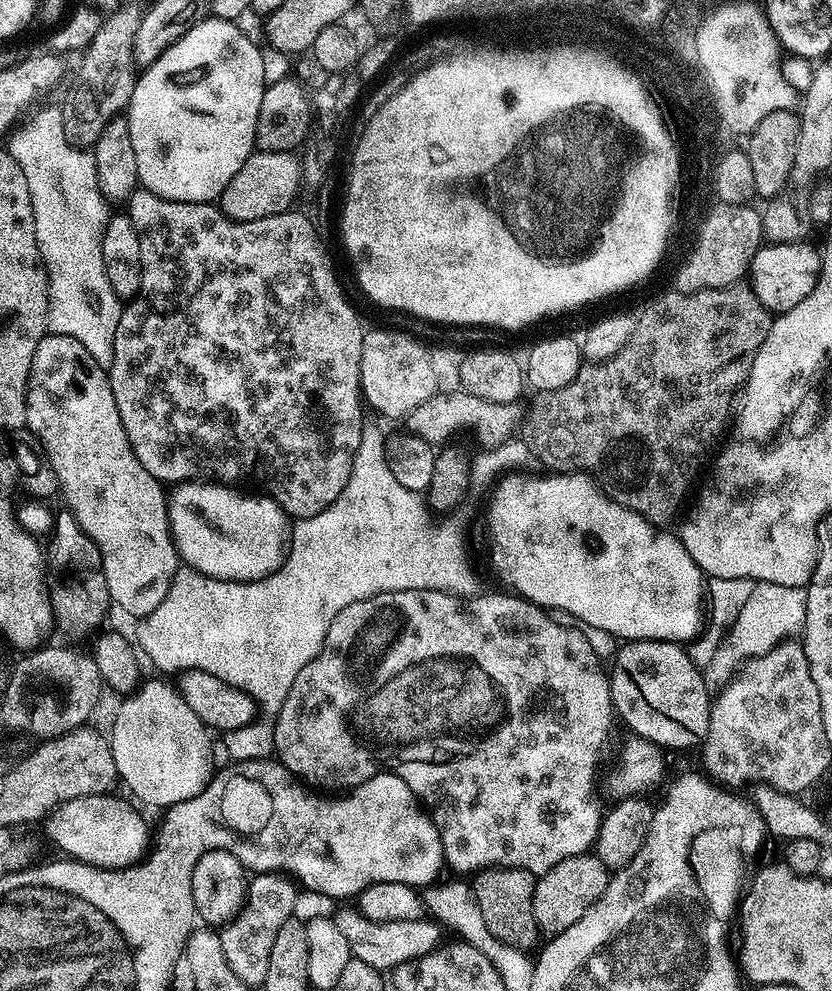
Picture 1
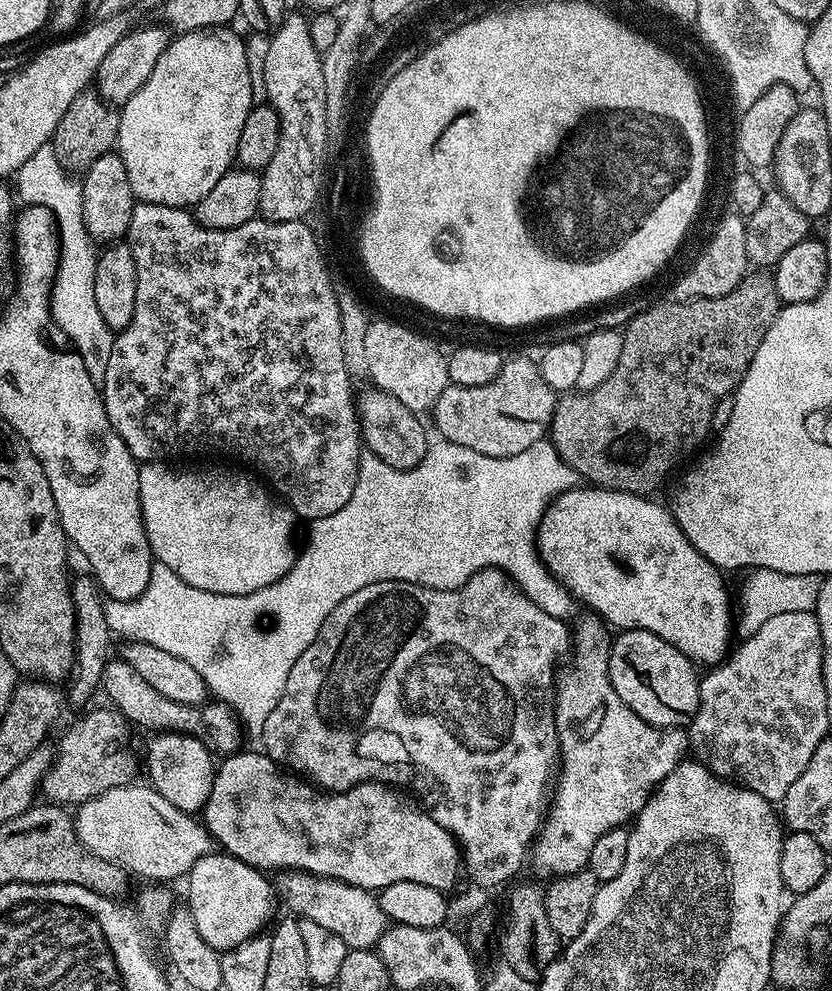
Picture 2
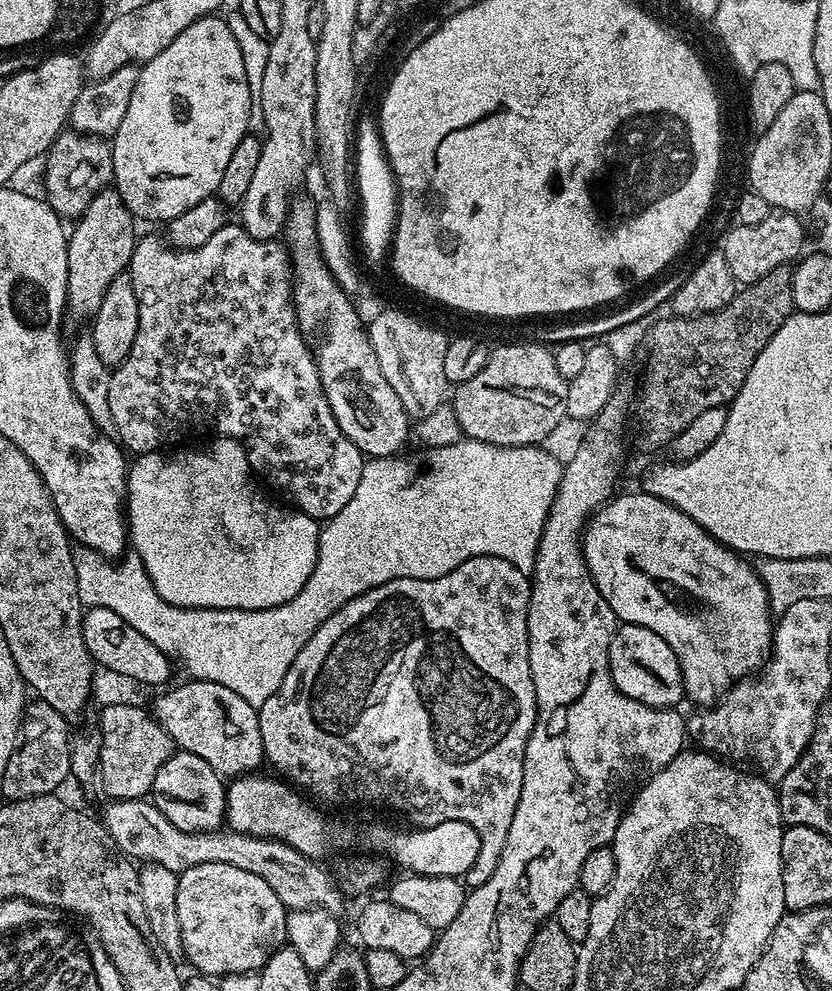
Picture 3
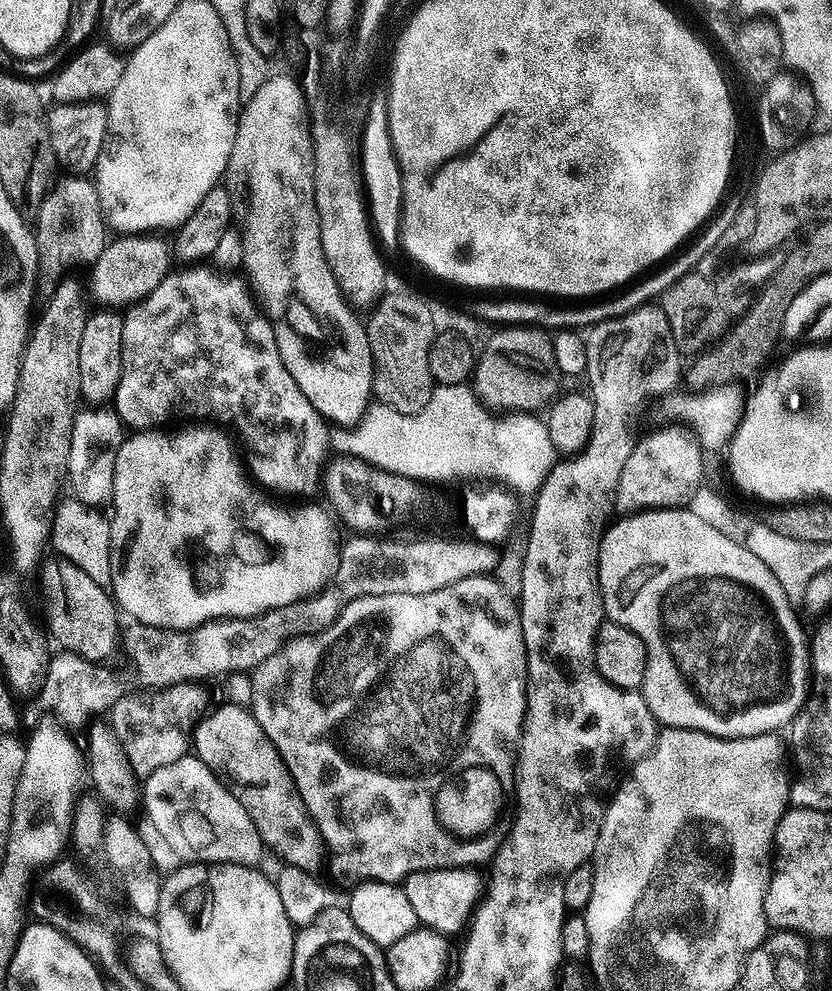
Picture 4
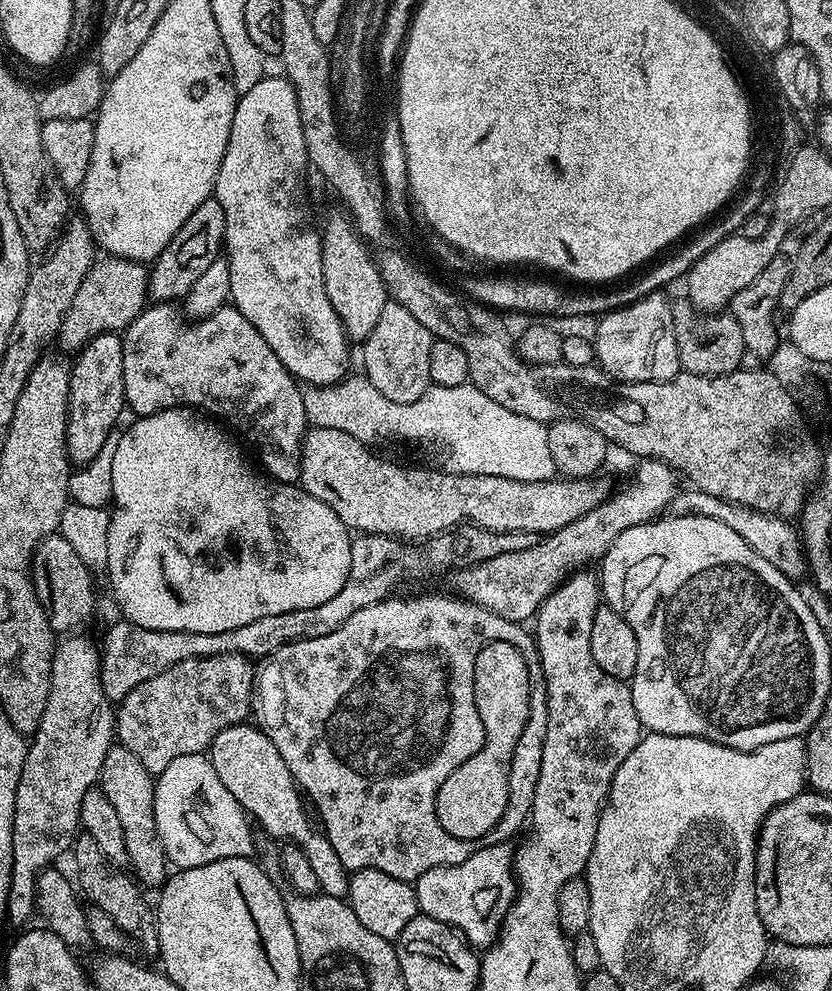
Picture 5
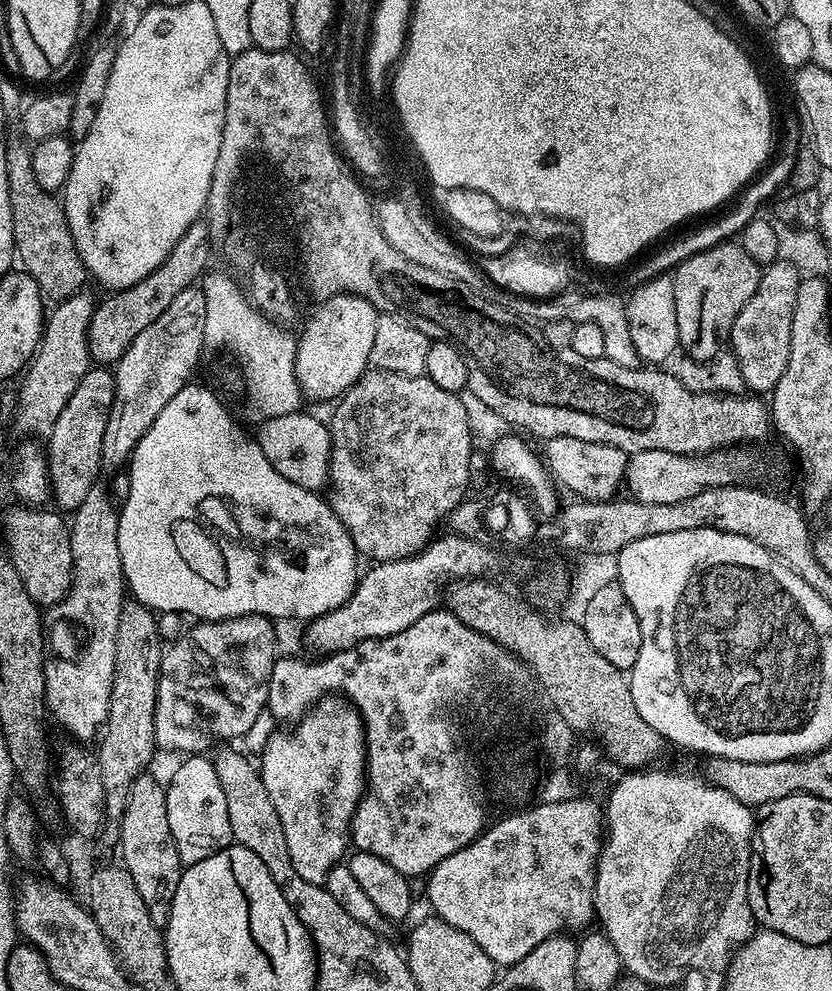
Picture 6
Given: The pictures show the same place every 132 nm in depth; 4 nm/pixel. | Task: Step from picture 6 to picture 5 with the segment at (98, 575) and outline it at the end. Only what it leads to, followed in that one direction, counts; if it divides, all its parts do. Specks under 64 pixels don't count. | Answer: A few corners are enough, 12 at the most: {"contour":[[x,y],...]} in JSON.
{"contour":[[68,634],[18,778],[7,923],[67,853],[116,736],[101,649]]}

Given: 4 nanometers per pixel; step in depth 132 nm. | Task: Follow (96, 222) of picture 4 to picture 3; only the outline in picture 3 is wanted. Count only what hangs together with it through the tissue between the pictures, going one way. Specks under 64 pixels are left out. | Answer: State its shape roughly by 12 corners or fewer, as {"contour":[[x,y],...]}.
{"contour":[[65,130],[43,160],[43,195],[79,220],[112,180],[103,136]]}

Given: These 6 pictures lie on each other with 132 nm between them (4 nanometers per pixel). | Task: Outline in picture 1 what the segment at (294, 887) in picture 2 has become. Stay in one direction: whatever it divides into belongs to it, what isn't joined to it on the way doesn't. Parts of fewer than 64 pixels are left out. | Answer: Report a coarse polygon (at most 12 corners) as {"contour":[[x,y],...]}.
{"contour":[[335,913],[355,959],[381,970],[438,946],[432,918],[374,922]]}

